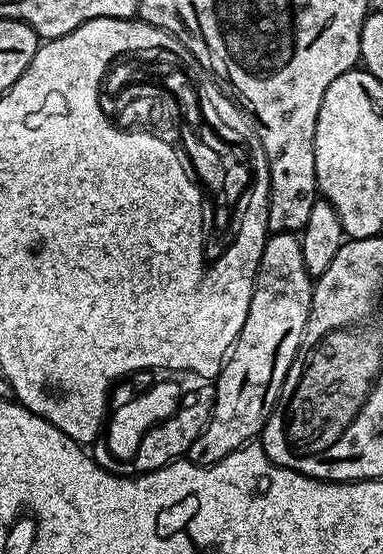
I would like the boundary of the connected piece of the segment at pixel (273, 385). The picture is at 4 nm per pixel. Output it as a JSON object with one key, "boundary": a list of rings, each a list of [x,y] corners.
{"boundary":[[[293,232],[267,235],[264,254],[258,263],[258,273],[254,279],[254,293],[248,306],[248,318],[244,318],[244,326],[222,365],[222,371],[216,377],[213,385],[214,408],[210,412],[210,421],[206,423],[206,428],[198,435],[196,442],[192,442],[188,453],[190,463],[215,464],[220,462],[220,458],[228,458],[228,454],[261,437],[268,418],[274,413],[274,404],[278,401],[288,370],[298,356],[298,347],[301,346],[302,335],[306,332],[313,297],[312,277],[305,269],[301,239]]]}

